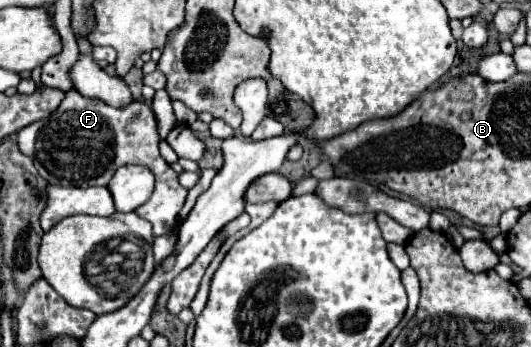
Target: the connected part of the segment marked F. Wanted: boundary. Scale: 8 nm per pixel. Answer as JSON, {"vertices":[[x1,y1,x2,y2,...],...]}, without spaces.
{"vertices":[[67,91,57,111,17,133,17,145,23,155,33,159,39,175,51,185,105,187,113,173,125,163,143,163,145,167,151,167,151,173,155,175,155,191,149,203,135,209,135,213,153,225,155,237,173,227,187,197,187,189,179,185,177,173,159,155,157,121,153,111,141,101,131,101,127,107,111,107,101,99,87,99,77,91]]}

